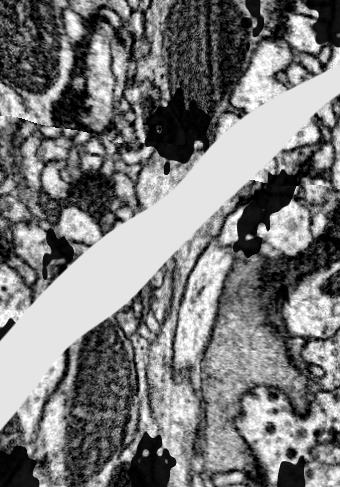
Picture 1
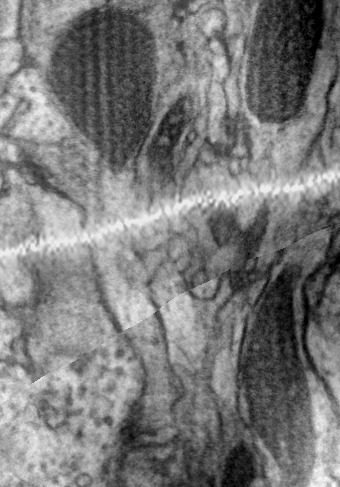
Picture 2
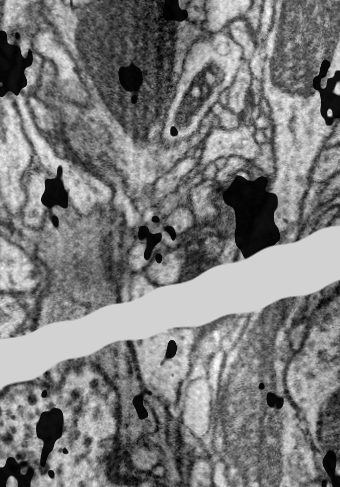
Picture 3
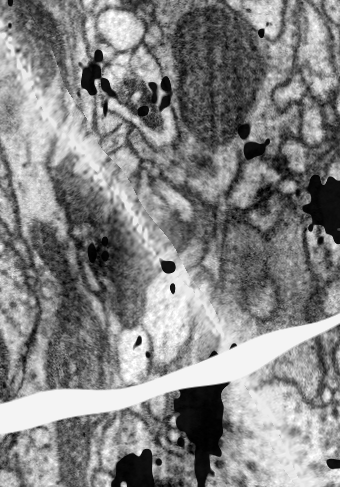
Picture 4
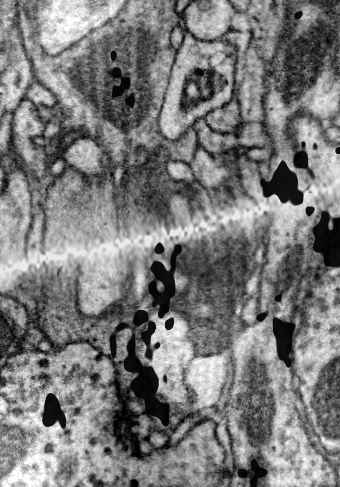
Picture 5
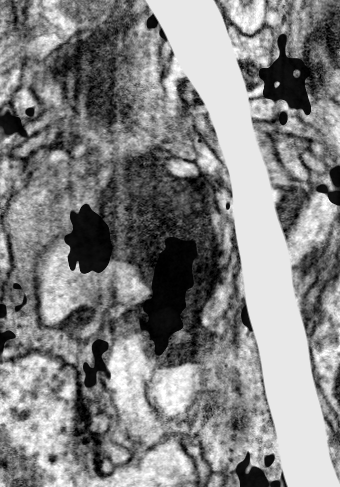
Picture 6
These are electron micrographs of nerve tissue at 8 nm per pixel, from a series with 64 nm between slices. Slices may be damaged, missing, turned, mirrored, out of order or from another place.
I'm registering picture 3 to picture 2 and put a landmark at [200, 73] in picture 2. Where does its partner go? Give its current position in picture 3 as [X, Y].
[224, 50]

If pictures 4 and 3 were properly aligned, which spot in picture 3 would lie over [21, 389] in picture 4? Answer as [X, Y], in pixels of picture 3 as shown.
[304, 444]

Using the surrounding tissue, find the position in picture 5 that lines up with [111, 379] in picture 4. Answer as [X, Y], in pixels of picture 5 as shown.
[221, 406]

